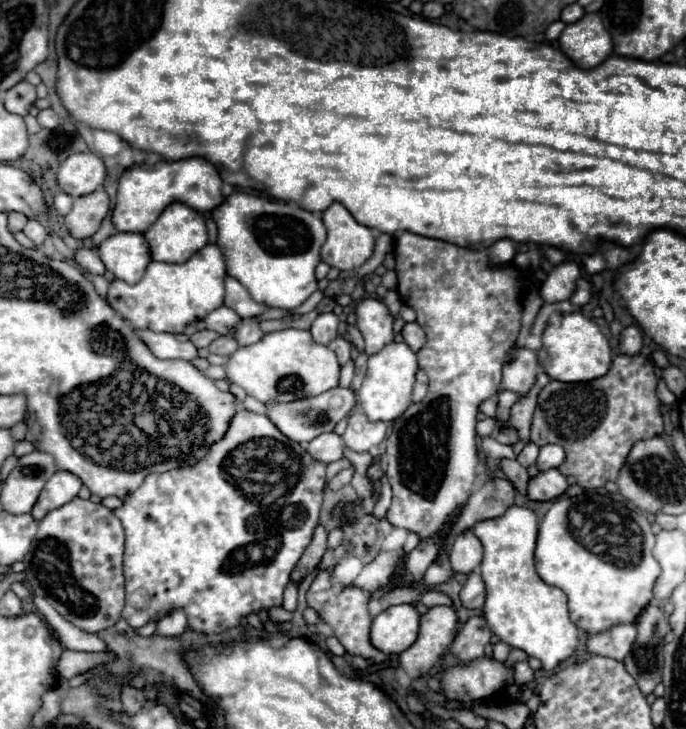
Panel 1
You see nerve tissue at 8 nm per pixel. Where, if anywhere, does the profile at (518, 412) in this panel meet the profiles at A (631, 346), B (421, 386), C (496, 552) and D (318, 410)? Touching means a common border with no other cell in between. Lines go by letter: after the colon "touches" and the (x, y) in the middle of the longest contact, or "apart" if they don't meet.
A: apart
B: apart
C: apart
D: apart

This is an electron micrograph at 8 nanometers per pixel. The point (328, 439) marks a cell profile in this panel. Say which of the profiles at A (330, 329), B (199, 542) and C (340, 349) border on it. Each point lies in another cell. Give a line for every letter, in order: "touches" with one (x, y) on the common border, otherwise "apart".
A: apart
B: touches (312, 456)
C: apart

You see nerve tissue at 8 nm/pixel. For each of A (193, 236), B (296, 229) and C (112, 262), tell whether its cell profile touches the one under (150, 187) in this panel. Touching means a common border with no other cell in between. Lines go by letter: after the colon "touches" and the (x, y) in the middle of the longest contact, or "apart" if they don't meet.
A: touches (173, 203)
B: touches (219, 204)
C: touches (130, 232)

